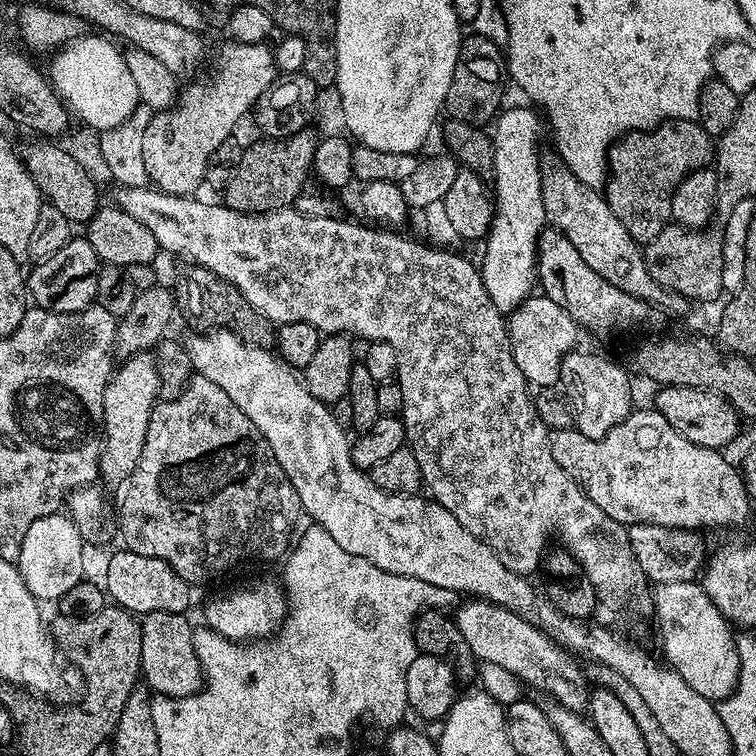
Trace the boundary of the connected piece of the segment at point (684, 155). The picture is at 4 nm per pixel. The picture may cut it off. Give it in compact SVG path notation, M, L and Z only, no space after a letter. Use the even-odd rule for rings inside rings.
M663 120L661 124L650 128L625 132L609 147L608 179L604 181L602 195L610 210L618 214L618 222L622 222L622 226L626 226L626 230L630 230L637 241L653 240L672 220L672 195L682 178L689 176L696 168L705 167L713 156L713 137L696 120Z

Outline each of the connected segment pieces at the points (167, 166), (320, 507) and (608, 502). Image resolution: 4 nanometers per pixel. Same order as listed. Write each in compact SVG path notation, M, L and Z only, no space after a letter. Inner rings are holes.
M228 42L228 45L225 46L224 49L220 52L220 57L216 60L216 69L212 72L212 77L209 78L205 84L190 84L194 82L188 82L188 84L179 89L178 95L176 97L176 103L172 105L171 108L165 108L163 110L157 111L149 120L149 125L146 126L145 134L142 139L142 153L143 153L143 161L146 164L146 174L148 175L149 181L159 191L161 192L169 192L171 196L192 196L195 193L195 188L199 185L203 185L205 183L206 178L200 175L200 168L205 171L209 171L210 161L219 153L220 149L224 147L225 144L229 143L232 131L236 128L236 123L239 122L240 119L243 118L244 115L251 113L256 106L256 100L263 94L267 92L269 88L272 87L274 81L278 76L278 69L276 67L276 58L273 52L273 49L269 47L267 48L267 43L259 43L259 44L240 44L237 42Z
M208 330L203 334L196 335L200 336L192 336L189 340L186 340L186 347L189 352L189 358L193 369L195 369L199 375L210 378L210 382L214 382L214 386L222 386L222 390L226 390L226 394L230 394L230 402L234 402L234 406L238 406L238 410L242 410L242 414L246 414L246 418L250 418L250 422L254 422L254 426L258 426L258 430L266 438L270 450L274 450L274 458L278 458L278 466L282 466L282 470L286 470L286 478L290 478L290 482L298 494L301 509L305 512L309 512L313 521L324 528L326 534L330 534L330 538L334 538L334 542L338 542L338 546L342 546L342 550L348 552L349 557L370 562L374 566L378 566L390 574L409 576L410 578L418 578L422 582L430 582L439 588L445 588L450 594L456 594L456 592L468 592L464 594L467 594L472 598L489 600L491 604L498 604L502 608L509 608L512 612L532 614L528 612L532 612L536 608L536 592L532 589L531 582L528 581L531 579L529 579L527 575L507 568L506 565L502 563L499 556L497 556L496 551L492 549L485 540L480 539L480 537L475 536L474 534L470 534L470 530L466 530L462 526L462 522L458 522L458 518L454 518L454 514L450 514L450 510L446 510L441 504L437 504L435 500L431 498L425 498L425 500L423 500L423 495L420 494L415 496L390 494L386 490L374 486L371 475L369 475L365 469L359 468L359 466L352 461L349 433L338 426L332 417L331 407L323 404L321 400L314 398L309 394L308 389L304 386L303 379L301 379L293 369L289 368L283 360L277 358L267 348L259 348L253 344L245 344L239 336L236 336L234 333L227 330Z
M634 410L625 420L618 422L614 430L610 430L602 438L586 438L574 426L553 431L550 436L554 462L570 474L572 481L584 489L589 496L608 515L611 520L629 526L632 524L657 524L663 530L702 528L732 528L735 524L744 524L748 520L750 501L744 479L737 465L731 464L724 457L723 451L692 444L662 418L655 410L640 412Z

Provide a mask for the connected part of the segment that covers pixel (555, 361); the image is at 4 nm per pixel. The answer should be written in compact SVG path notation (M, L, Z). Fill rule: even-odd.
M533 294L511 312L506 327L514 362L518 362L518 370L522 370L525 381L537 389L555 385L560 378L560 363L577 347L578 325L572 315L549 296Z

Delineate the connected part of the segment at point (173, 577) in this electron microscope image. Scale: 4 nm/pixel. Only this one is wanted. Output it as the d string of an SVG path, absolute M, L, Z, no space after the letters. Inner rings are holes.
M119 551L109 558L108 569L104 572L104 580L102 579L103 587L113 605L133 614L184 612L187 609L190 586L170 565L146 554Z

